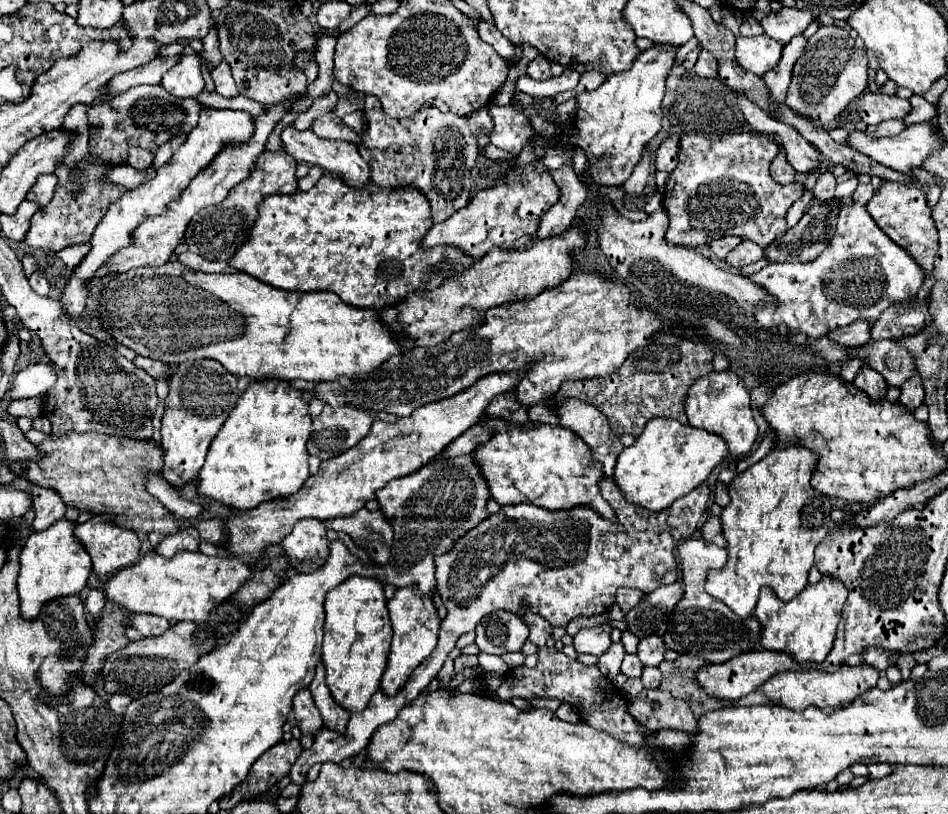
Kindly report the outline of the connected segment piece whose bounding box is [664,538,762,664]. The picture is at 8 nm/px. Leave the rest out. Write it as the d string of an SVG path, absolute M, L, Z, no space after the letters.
M688 538L678 546L678 558L682 562L682 582L684 582L684 596L672 610L668 630L664 634L664 642L670 650L678 654L690 654L704 658L706 662L718 664L732 660L748 650L754 650L760 646L760 622L756 616L740 618L736 616L724 602L716 600L704 590L706 578L710 570L722 568L728 562L728 550L720 548L712 542L706 542L702 538Z

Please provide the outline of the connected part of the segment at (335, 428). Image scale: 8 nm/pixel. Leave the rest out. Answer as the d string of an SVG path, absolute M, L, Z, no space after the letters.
M324 406L322 414L314 418L312 432L308 438L308 452L320 460L330 460L340 456L348 448L356 446L370 430L372 422L378 418L376 412L344 406Z

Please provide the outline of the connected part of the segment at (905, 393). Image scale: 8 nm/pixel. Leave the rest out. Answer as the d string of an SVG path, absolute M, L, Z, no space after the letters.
M914 372L912 378L908 378L904 384L902 384L902 394L900 394L900 402L904 406L908 406L910 410L914 410L916 406L920 406L924 402L924 388L922 388L922 382L920 382L920 376L918 372Z

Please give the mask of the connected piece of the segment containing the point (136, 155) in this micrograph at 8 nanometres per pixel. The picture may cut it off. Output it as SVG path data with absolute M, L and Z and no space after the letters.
M130 148L128 164L134 166L134 168L138 168L138 170L146 170L146 168L150 168L152 158L154 158L154 154L148 152L148 150L142 150L142 148Z

